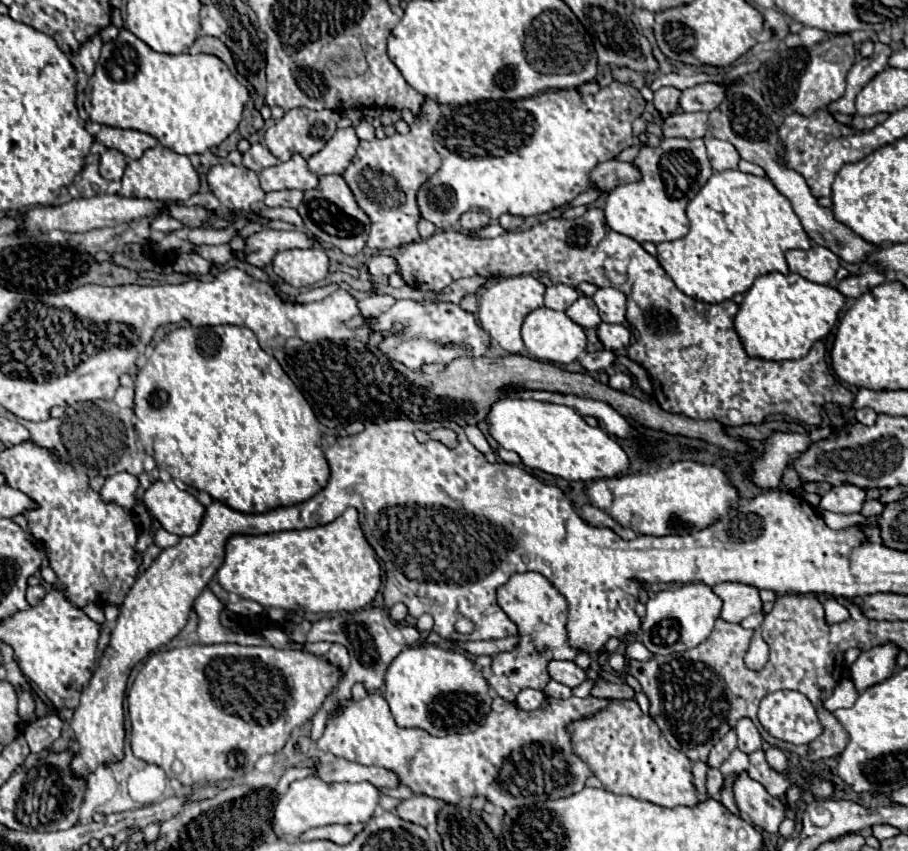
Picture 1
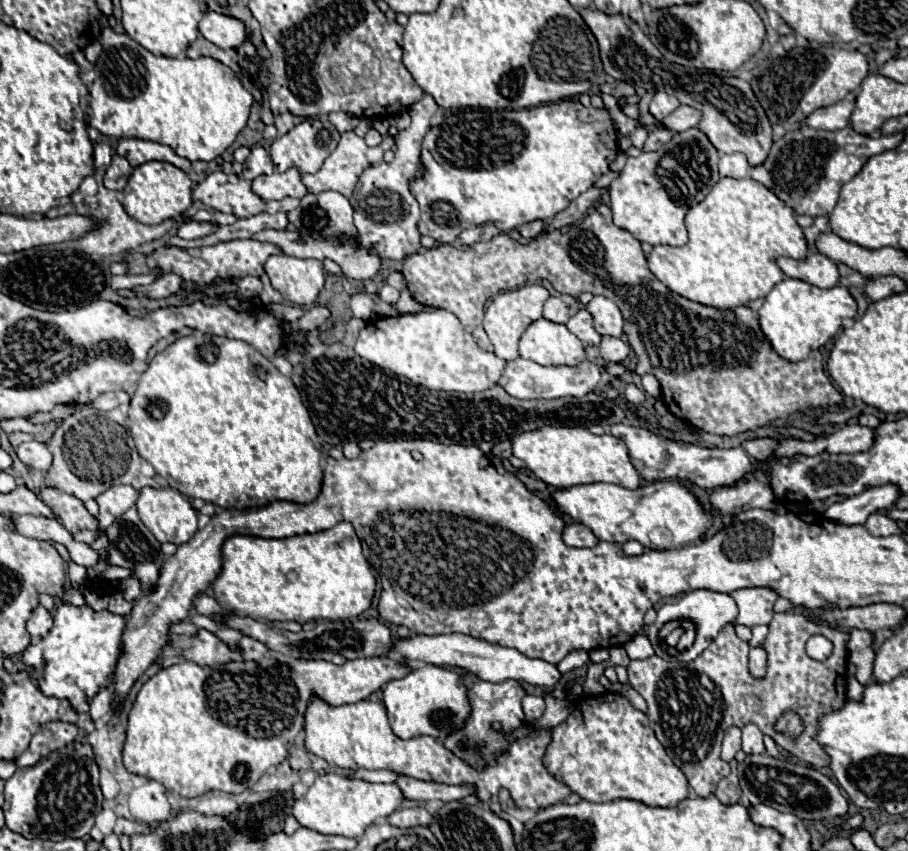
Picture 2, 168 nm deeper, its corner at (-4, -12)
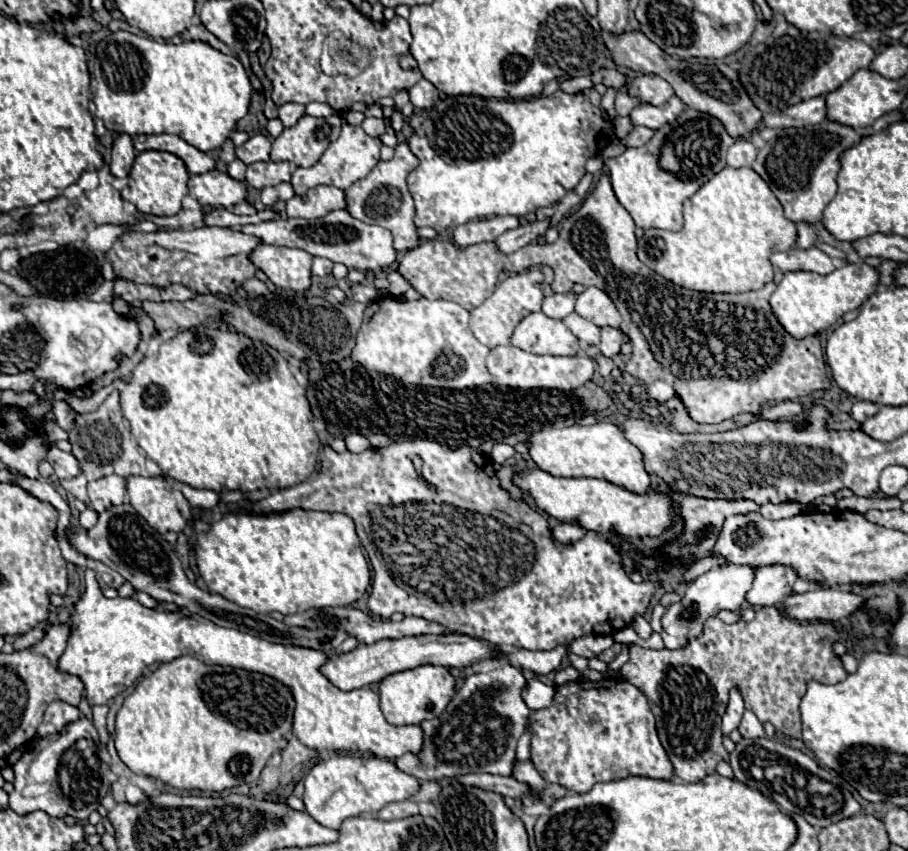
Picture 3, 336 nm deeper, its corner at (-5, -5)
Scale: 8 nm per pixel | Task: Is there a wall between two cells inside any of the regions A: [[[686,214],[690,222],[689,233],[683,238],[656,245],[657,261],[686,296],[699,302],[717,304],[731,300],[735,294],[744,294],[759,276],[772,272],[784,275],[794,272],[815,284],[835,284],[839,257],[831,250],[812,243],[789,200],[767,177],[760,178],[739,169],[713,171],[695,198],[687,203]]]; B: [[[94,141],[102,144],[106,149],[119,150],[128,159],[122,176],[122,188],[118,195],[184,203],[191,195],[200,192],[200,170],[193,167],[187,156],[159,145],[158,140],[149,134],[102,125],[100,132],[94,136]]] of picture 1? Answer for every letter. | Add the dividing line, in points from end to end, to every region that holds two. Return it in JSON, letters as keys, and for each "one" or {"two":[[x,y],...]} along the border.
{"A":{"two":[[812,243],[806,249],[792,248],[784,254],[790,271]]},"B":{"two":[[158,145],[149,147],[138,158],[128,161]]}}

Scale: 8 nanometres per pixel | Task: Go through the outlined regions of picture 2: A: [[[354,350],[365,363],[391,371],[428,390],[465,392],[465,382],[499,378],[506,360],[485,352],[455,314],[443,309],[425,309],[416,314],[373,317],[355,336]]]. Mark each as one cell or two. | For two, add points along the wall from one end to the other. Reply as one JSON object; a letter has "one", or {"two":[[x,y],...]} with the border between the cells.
{"A":"one"}

